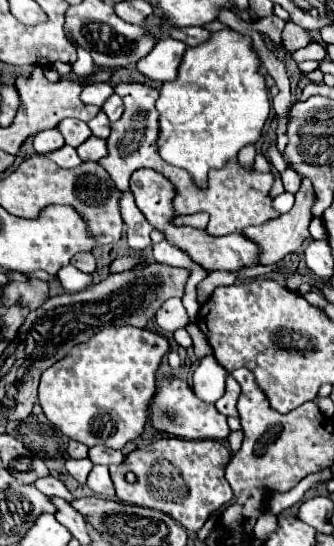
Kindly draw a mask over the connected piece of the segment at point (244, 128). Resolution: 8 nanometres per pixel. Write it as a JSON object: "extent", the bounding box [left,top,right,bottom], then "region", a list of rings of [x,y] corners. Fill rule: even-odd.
{"extent":[157,29,271,189],"region":[[[231,29],[213,33],[209,41],[197,47],[189,47],[183,55],[183,65],[175,81],[163,83],[157,99],[159,111],[159,137],[157,151],[169,165],[185,169],[193,183],[201,189],[207,187],[207,175],[211,169],[223,169],[231,159],[239,155],[239,149],[257,143],[263,125],[269,117],[271,103],[267,95],[267,85],[259,73],[259,59],[251,51],[251,39],[243,37]]]}

